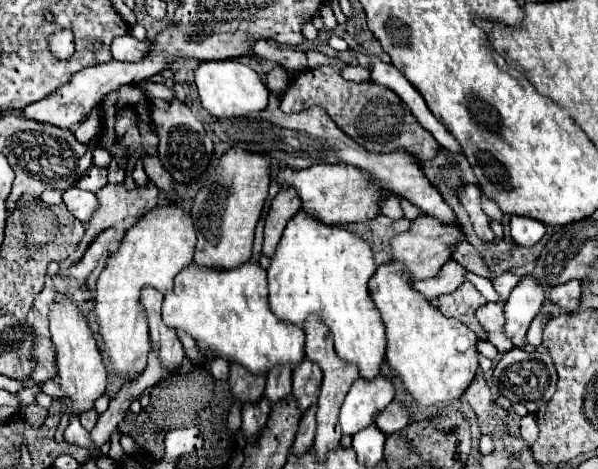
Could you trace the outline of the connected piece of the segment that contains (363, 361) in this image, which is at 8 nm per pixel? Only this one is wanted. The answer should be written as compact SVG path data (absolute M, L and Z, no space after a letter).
M299 211L287 223L267 269L269 307L275 317L297 327L303 327L307 317L317 315L331 331L339 359L357 365L359 377L371 381L381 371L387 347L383 321L367 289L373 273L373 253L361 237L323 225L305 211Z

